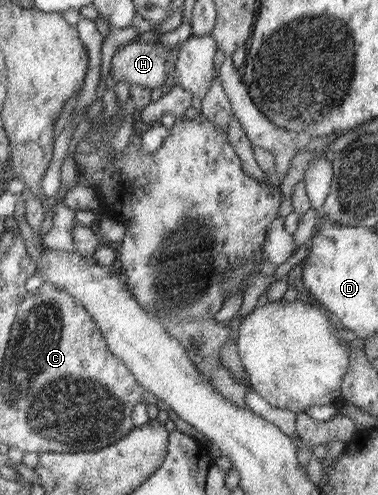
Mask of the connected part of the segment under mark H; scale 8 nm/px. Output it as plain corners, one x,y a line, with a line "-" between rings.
130,42
124,47
119,47
112,56
111,74
116,82
125,81
130,86
140,85
154,90
164,86
167,75
176,75
176,69
170,71
165,67
166,57
170,49
162,44

